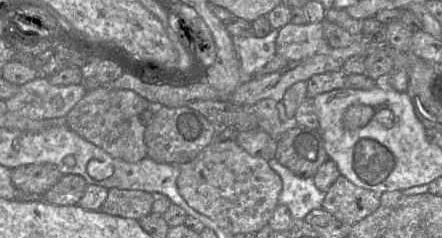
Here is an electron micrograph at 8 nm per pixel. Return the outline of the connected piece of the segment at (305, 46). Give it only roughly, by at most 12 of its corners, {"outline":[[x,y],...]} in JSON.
{"outline":[[323,23],[279,29],[275,50],[301,60],[333,49]]}

